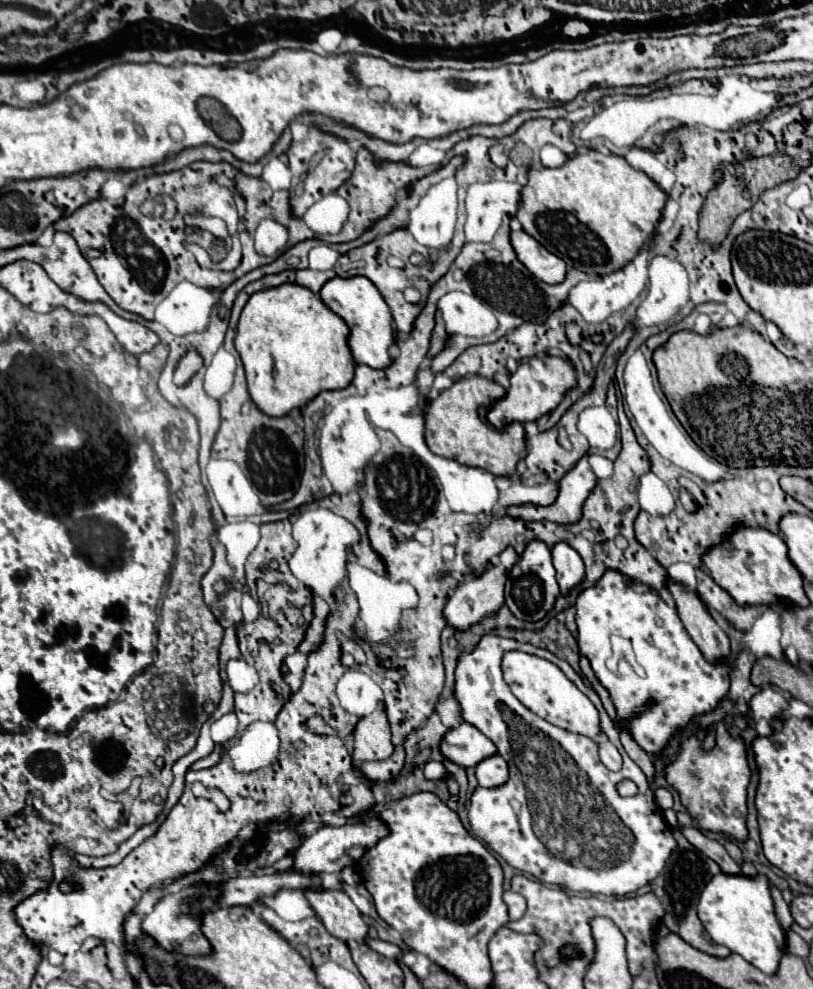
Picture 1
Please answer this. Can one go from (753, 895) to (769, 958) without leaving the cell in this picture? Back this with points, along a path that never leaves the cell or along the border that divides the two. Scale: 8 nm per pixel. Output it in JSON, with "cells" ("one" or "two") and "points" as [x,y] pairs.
{"cells":"one","points":[[758,927]]}

